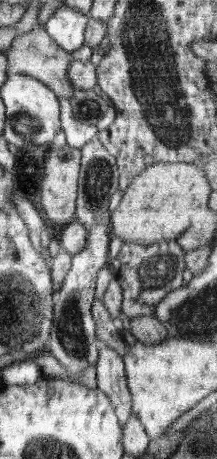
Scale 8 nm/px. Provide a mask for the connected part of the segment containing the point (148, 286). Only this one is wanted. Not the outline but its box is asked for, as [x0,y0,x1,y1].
[111,239,187,318]

